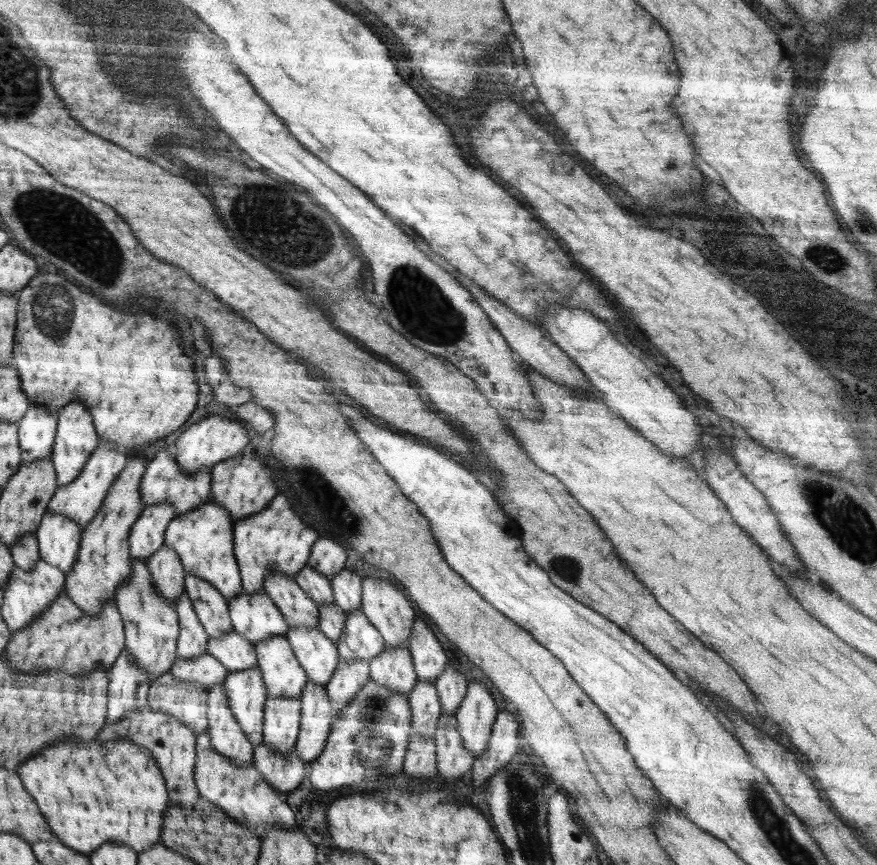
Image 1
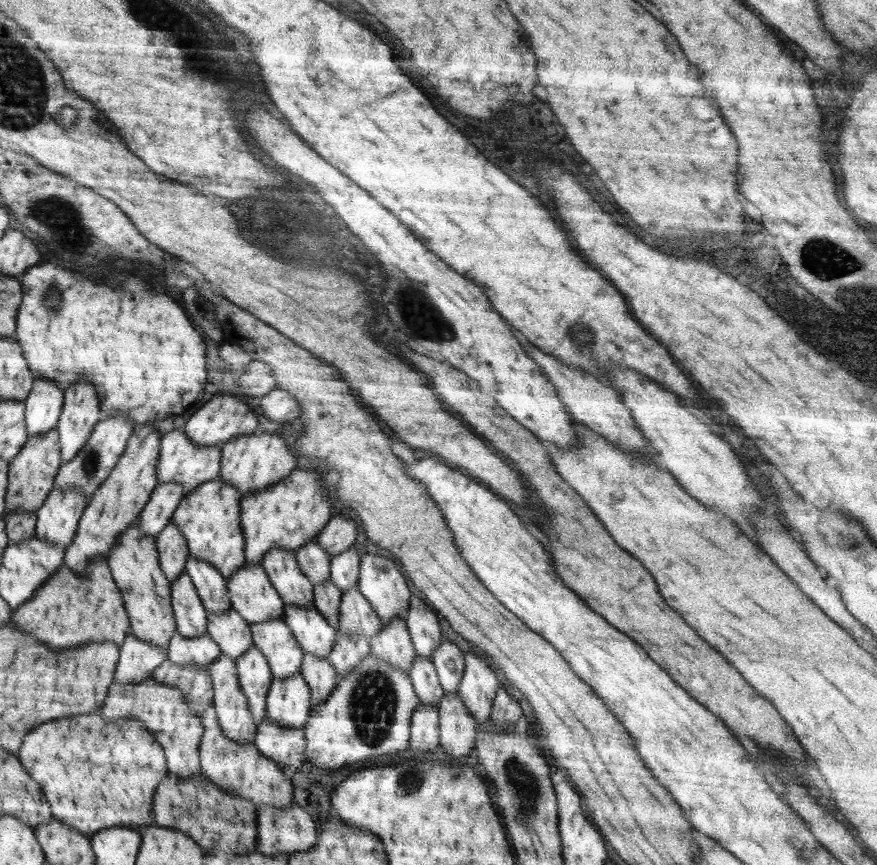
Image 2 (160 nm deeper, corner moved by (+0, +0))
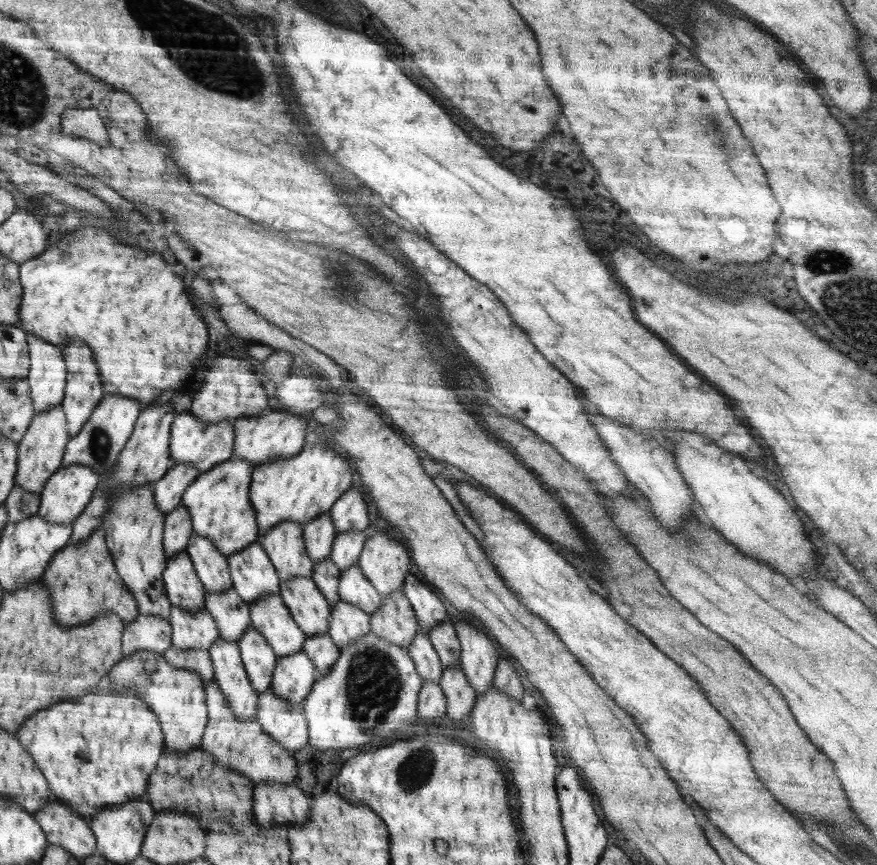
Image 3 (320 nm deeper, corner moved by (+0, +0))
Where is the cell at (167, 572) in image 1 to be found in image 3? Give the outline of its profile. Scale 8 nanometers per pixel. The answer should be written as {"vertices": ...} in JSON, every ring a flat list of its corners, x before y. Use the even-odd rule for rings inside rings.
{"vertices":[[180,504,166,516,166,530,163,532,163,548,168,559,186,550,194,534,194,521,191,513]]}

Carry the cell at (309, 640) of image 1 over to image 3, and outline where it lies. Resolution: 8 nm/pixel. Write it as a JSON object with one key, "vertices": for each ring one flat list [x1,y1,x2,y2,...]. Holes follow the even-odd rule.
{"vertices":[[300,577,281,582,280,595,283,597,284,605,291,609,294,622,303,629,308,637,325,633,329,630,331,620,330,602,324,596,324,593,320,592,312,577]]}

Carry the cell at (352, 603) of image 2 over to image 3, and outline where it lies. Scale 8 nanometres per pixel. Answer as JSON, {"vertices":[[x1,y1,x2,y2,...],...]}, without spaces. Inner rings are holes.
{"vertices":[[354,563,346,571,341,571,338,592,340,600,348,602,350,606,361,608,367,615,371,615,382,606,379,592,369,578,364,576,358,563]]}

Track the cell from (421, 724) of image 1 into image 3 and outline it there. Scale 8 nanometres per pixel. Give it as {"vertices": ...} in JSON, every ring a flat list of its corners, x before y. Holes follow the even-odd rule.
{"vertices":[[418,633,407,649,422,680,438,683,444,668,429,637]]}

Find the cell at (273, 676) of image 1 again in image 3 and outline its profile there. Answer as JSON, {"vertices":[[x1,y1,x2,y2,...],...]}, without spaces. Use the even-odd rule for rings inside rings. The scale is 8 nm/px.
{"vertices":[[268,595,250,606,251,626,275,649,278,657,294,655,306,644,307,635,292,618,283,597]]}

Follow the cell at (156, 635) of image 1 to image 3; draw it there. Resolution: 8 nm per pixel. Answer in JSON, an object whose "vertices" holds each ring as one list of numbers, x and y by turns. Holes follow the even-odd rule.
{"vertices":[[153,484,142,487,120,487,119,490,116,490,114,498,112,498,112,506,109,506,109,510,104,516,102,529,106,533,107,547,114,557,115,568,118,570,120,578,139,603,139,616,156,616,167,621,170,620,172,607,163,580,163,572,167,568,168,559,166,550,163,548,166,516,164,516,163,512,160,512,158,505,155,503]]}

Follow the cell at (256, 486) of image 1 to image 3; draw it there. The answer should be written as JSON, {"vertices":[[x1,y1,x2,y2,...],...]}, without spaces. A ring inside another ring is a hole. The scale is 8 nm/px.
{"vertices":[[286,410,269,411,268,414,240,418,233,422,235,428,234,455,252,466,270,464,272,460,290,460,303,450,306,436,306,419]]}

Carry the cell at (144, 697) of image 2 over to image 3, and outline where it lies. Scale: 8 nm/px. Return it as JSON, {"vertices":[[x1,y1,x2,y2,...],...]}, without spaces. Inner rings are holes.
{"vertices":[[139,650,123,657,112,667,107,676,112,686,128,688,134,686,138,696,156,713,161,724,166,751,179,755,194,751,200,746,209,721,206,703,206,686,196,671,173,667,163,654]]}

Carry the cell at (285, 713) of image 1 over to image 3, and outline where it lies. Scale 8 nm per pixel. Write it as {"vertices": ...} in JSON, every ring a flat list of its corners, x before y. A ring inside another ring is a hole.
{"vertices":[[300,650,294,655,277,657,270,688,282,700,302,704,318,677,314,663]]}

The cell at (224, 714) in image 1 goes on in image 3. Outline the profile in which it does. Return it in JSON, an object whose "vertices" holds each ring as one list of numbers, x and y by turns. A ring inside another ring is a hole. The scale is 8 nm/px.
{"vertices":[[218,637,208,652,214,661,215,682,222,689,228,706,240,720,254,719,258,693,244,668,239,643]]}

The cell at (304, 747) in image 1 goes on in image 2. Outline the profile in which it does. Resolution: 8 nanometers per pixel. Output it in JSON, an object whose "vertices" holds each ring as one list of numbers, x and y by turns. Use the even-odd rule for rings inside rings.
{"vertices":[[310,653,303,655,301,673,311,692,312,709,321,705,337,685,337,672,330,661,329,657,318,658]]}

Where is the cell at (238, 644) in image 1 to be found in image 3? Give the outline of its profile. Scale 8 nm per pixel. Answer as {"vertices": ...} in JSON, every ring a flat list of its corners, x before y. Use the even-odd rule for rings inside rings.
{"vertices":[[234,585,221,593,206,593,206,610,216,621,224,640,238,642,251,626,250,606,235,591]]}

